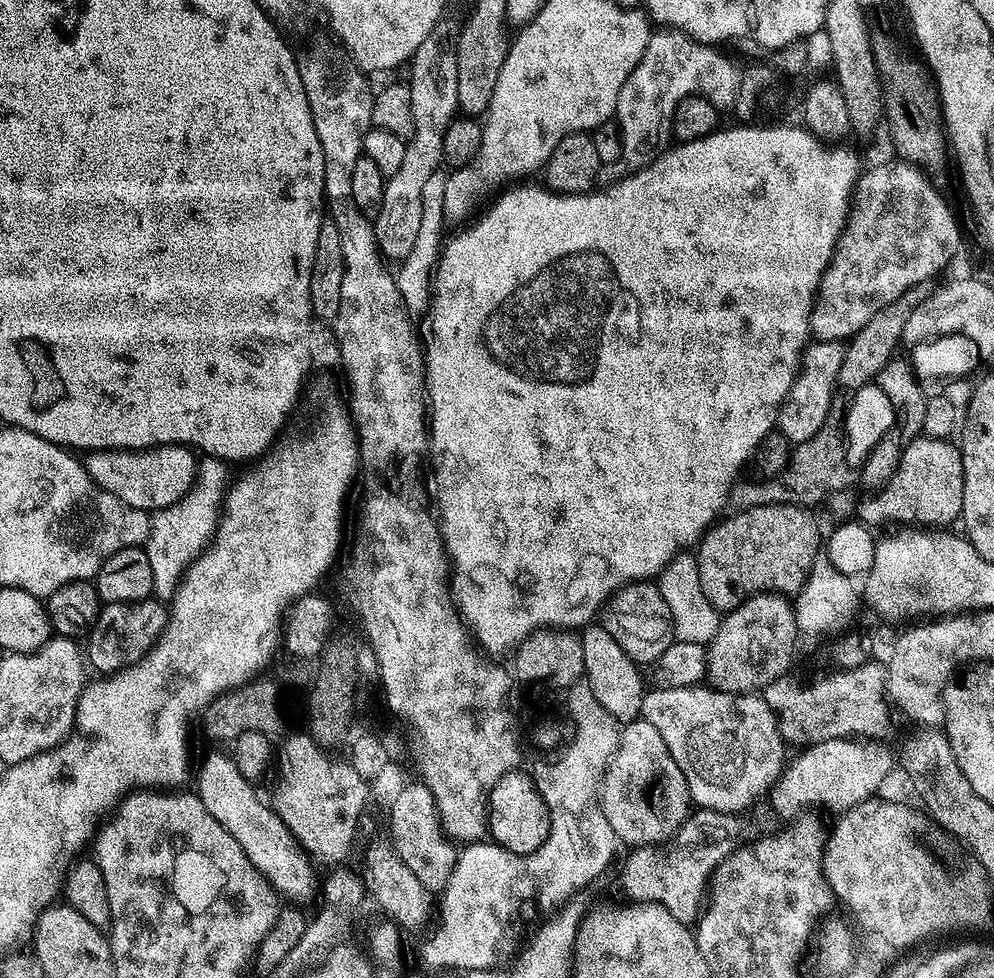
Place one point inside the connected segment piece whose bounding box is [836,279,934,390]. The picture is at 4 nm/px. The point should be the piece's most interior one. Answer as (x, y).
(869, 349)

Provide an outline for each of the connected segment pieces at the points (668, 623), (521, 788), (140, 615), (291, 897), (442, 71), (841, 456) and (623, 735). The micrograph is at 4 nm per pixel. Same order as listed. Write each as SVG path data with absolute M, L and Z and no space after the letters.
M628 582L618 587L603 605L602 625L629 658L641 665L651 665L666 646L674 643L670 606L666 606L666 598L662 598L659 587L652 582Z
M524 770L506 773L488 795L488 831L491 839L514 854L528 856L546 842L549 830L548 804L536 788L535 780Z
M159 598L130 600L117 604L104 604L96 625L86 637L86 660L97 668L97 673L111 674L121 672L132 664L137 664L155 646L156 640L168 624L169 609Z
M220 752L210 753L200 770L196 784L200 787L198 795L202 806L206 806L206 810L210 810L210 815L218 818L218 822L222 822L226 830L230 830L238 846L246 850L246 858L254 862L256 869L270 881L276 893L285 901L295 902L300 906L304 906L307 900L312 900L315 896L317 899L317 865L294 838L286 822L282 822L275 807L271 803L263 804L260 801L259 794L252 789L255 788L253 781L243 776L231 755L224 753L223 756Z
M437 26L412 55L411 68L412 77L407 77L406 83L414 110L414 134L406 141L406 154L402 158L401 168L384 181L382 206L374 217L380 251L389 261L395 262L403 261L405 256L417 251L420 227L424 224L424 191L432 175L444 164L442 138L458 112L458 58L453 37L448 37L443 27Z
M833 402L826 414L826 422L822 422L822 430L818 430L814 438L795 445L788 457L788 465L776 476L756 480L737 479L728 494L727 507L738 513L763 504L813 506L822 503L827 496L850 487L852 480L854 484L854 468L847 462L845 448L845 411L843 403Z
M641 718L625 723L620 729L618 750L612 755L604 775L604 782L600 785L600 805L606 814L606 822L610 822L610 830L614 830L617 841L621 845L628 844L627 846L662 844L684 825L693 804L686 778L671 757L657 727L650 726Z

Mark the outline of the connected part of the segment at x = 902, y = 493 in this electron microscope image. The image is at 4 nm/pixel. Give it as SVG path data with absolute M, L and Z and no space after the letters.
M919 435L915 440L910 441L904 446L904 453L898 462L898 470L894 470L894 478L890 478L890 482L884 488L879 489L875 493L873 500L864 500L860 504L859 519L868 526L880 524L883 520L904 520L900 522L917 522L924 526L952 526L952 523L961 519L960 511L962 510L962 494L964 493L964 471L962 470L962 458L960 457L960 449L951 439L935 440L926 435Z

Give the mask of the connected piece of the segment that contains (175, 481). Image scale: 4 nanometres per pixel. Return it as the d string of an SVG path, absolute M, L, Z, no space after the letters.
M157 444L155 448L138 449L97 448L85 456L88 457L83 457L84 469L98 487L149 514L181 500L196 481L197 453L183 444Z

